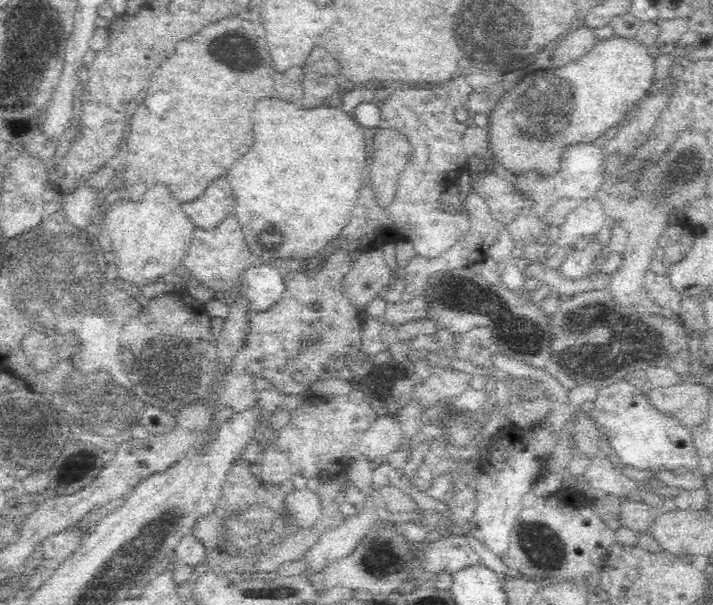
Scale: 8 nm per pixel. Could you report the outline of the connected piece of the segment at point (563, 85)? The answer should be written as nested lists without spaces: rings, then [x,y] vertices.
[[[610,36],[604,40],[596,40],[580,60],[556,68],[552,72],[554,76],[548,76],[548,72],[528,74],[526,82],[522,80],[514,90],[508,90],[504,100],[487,116],[493,154],[500,163],[509,168],[536,166],[550,172],[556,170],[562,146],[570,143],[601,142],[602,136],[613,132],[617,123],[627,116],[642,98],[656,89],[654,62],[655,57],[651,55],[651,50],[637,36]]]

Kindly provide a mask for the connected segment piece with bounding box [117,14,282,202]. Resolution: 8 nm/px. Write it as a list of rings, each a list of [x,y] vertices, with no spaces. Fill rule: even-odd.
[[[230,14],[206,24],[206,28],[208,32],[200,28],[178,42],[174,54],[163,60],[154,69],[154,76],[150,76],[144,102],[136,110],[130,106],[126,172],[122,176],[119,168],[117,175],[120,176],[117,182],[124,180],[124,194],[128,198],[138,198],[154,182],[172,188],[182,202],[200,196],[210,180],[224,174],[250,148],[252,104],[262,96],[276,96],[276,88],[282,86],[282,76],[268,62],[260,24]],[[196,66],[198,70],[192,70]]]

